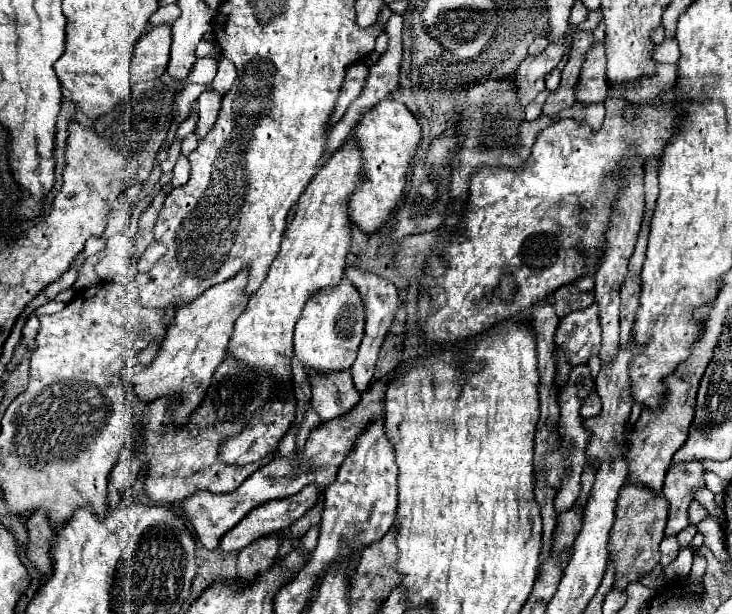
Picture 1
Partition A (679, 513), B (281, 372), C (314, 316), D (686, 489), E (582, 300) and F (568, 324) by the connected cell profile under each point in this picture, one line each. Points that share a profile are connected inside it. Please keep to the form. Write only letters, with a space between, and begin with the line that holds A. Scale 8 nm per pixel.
A D
B
C
E
F

